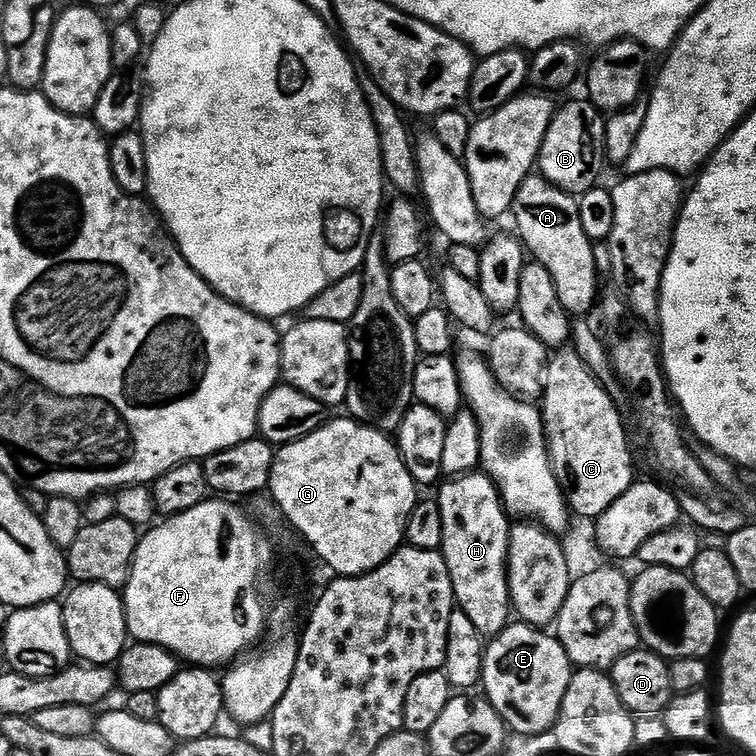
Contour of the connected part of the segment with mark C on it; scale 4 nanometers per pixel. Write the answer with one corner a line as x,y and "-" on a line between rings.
560,350
547,362
542,415
548,461
569,509
580,516
601,516
634,482
632,456
624,441
620,416
604,393
605,385
592,376
575,351

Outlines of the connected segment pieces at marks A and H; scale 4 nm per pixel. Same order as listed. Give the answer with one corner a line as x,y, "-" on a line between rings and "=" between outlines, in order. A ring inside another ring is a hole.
533,174
525,180
524,185
518,190
512,203
510,216
511,219
516,219
514,232
521,245
526,249
527,255
535,263
542,265
546,274
550,274
558,302
564,311
572,318
587,317
598,302
598,295
596,296
596,256
592,253
593,241
588,240
582,234
582,226
578,223
576,200
569,193
562,192
553,184
549,184
543,176
=
476,470
471,474
452,478
444,483
448,484
442,485
440,496
435,497
436,505
440,507
442,514
442,542
439,551
444,554
446,570
450,574
450,582
454,586
455,607
464,612
473,623
473,630
477,636
491,638
504,631
510,623
510,601
508,599
510,517
504,511
504,504
500,501
500,492
483,471

